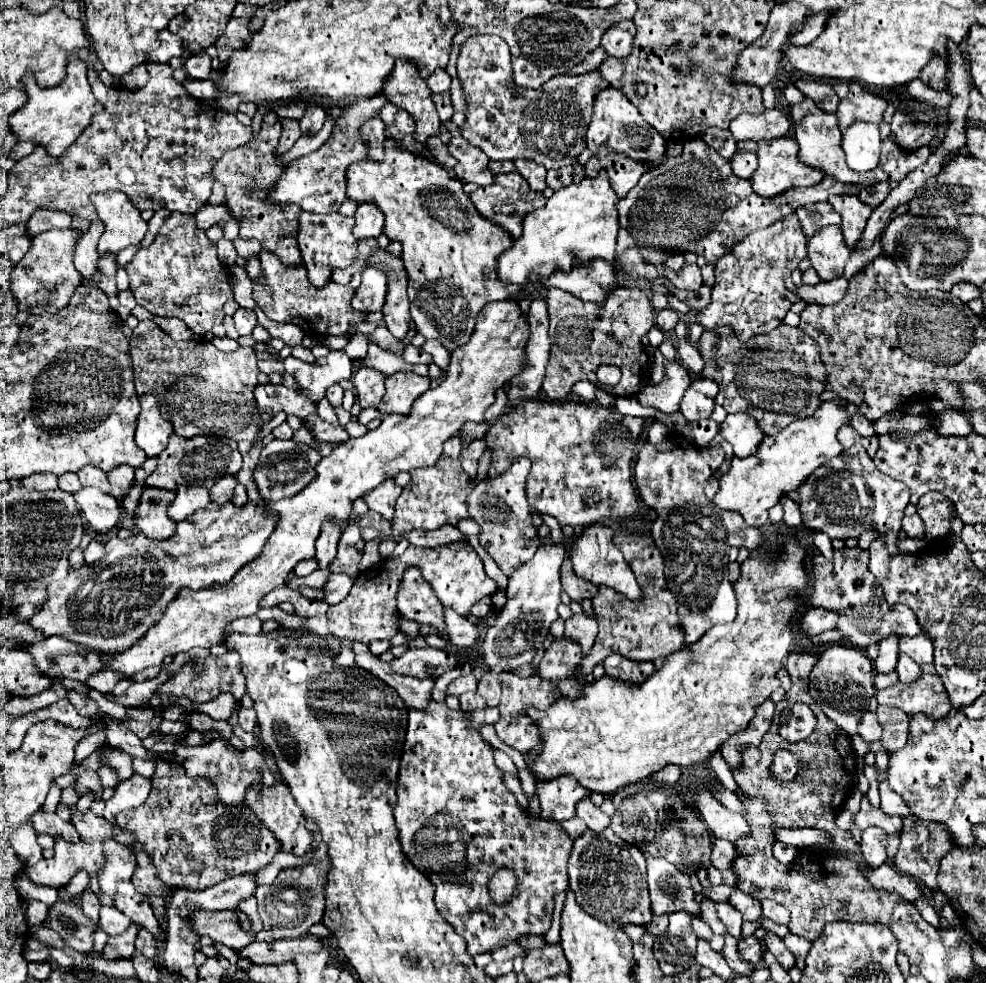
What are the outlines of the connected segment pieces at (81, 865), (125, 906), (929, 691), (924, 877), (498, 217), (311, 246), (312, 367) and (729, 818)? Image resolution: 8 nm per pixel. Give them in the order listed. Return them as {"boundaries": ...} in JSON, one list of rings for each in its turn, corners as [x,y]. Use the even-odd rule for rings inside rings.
{"boundaries":[[[[56,838],[54,858],[40,860],[36,866],[28,868],[26,874],[28,878],[40,884],[44,884],[44,876],[52,876],[52,886],[64,886],[80,870],[86,870],[90,876],[98,876],[104,864],[106,864],[106,856],[104,856],[102,844],[98,842],[72,844],[62,838]]],[[[126,882],[126,884],[118,886],[118,896],[114,896],[114,904],[136,926],[148,930],[156,938],[158,952],[162,954],[164,946],[166,946],[166,932],[160,928],[160,920],[154,916],[154,910],[152,910],[148,898],[142,892],[138,892],[132,882]]],[[[922,674],[914,684],[894,684],[890,688],[878,690],[878,704],[904,710],[908,716],[924,714],[930,720],[940,720],[950,708],[946,688],[938,674]]],[[[908,816],[904,818],[904,830],[900,836],[900,850],[894,858],[894,866],[906,874],[916,878],[924,888],[928,888],[930,892],[938,890],[938,860],[952,848],[954,844],[950,844],[950,834],[946,832],[946,828],[942,828],[942,824],[926,824],[920,822],[916,816]]],[[[518,172],[494,176],[494,184],[486,186],[486,188],[478,188],[476,192],[470,194],[470,200],[482,218],[504,228],[514,240],[522,234],[522,216],[526,216],[526,212],[532,212],[534,208],[542,208],[542,204],[546,204],[546,198],[540,192],[534,192]]],[[[300,212],[300,232],[298,232],[298,248],[302,248],[302,262],[308,270],[308,280],[322,288],[330,282],[332,270],[346,268],[358,260],[358,240],[352,234],[354,220],[334,214],[312,214]]],[[[334,350],[326,358],[318,358],[312,364],[296,360],[292,356],[284,358],[284,368],[296,378],[304,396],[320,402],[328,386],[348,380],[352,376],[352,360],[344,350]]],[[[700,790],[696,794],[694,810],[706,822],[706,826],[712,830],[716,838],[736,842],[750,834],[750,826],[746,818],[742,814],[736,814],[724,808],[708,790]]]]}

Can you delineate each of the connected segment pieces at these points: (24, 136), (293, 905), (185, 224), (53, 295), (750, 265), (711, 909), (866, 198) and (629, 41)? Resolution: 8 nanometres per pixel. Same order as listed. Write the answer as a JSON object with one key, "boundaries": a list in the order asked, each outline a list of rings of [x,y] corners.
{"boundaries":[[[[80,58],[70,60],[66,80],[54,88],[40,88],[34,78],[28,78],[34,77],[31,73],[27,72],[23,76],[22,84],[24,92],[28,94],[28,102],[8,118],[10,130],[14,132],[18,142],[32,142],[36,148],[42,146],[50,156],[60,156],[66,148],[74,144],[74,140],[82,134],[82,128],[90,124],[92,114],[96,114],[100,106],[100,102],[92,94],[86,70],[88,68]]],[[[318,844],[314,848],[314,858],[310,862],[310,866],[306,866],[300,874],[296,874],[296,878],[292,878],[292,870],[296,868],[288,868],[288,870],[282,870],[278,874],[278,878],[274,880],[274,884],[270,886],[258,886],[256,890],[256,900],[258,900],[258,914],[262,918],[262,924],[264,924],[264,930],[272,932],[274,940],[278,938],[298,938],[302,936],[304,932],[310,930],[310,926],[314,924],[320,924],[322,922],[322,916],[324,916],[324,888],[326,888],[326,874],[328,874],[328,854],[326,854],[326,844]]],[[[172,212],[160,226],[154,242],[148,248],[140,248],[124,268],[130,276],[136,304],[152,316],[180,318],[194,334],[206,334],[216,324],[222,324],[222,306],[232,298],[228,270],[216,256],[216,244],[196,226],[194,216]]],[[[48,230],[32,238],[30,250],[14,264],[12,272],[12,292],[18,300],[18,310],[32,312],[30,308],[40,308],[38,312],[52,310],[58,312],[68,306],[78,284],[84,282],[80,272],[72,264],[72,254],[76,246],[76,230]]],[[[796,214],[752,232],[742,240],[742,244],[738,244],[738,248],[734,248],[734,252],[728,252],[716,262],[712,302],[696,316],[696,320],[704,328],[730,326],[742,342],[748,342],[758,334],[768,334],[782,324],[790,306],[800,300],[796,294],[786,290],[784,282],[792,276],[802,258],[806,258],[806,236]]],[[[704,898],[702,904],[700,904],[700,918],[712,928],[714,934],[720,934],[724,936],[726,934],[726,928],[722,928],[722,922],[718,920],[718,914],[716,914],[716,902],[712,902],[710,898]]],[[[874,184],[874,186],[866,186],[866,188],[862,188],[862,192],[858,194],[858,198],[864,202],[864,204],[868,204],[870,208],[876,208],[878,204],[882,204],[884,202],[884,198],[890,194],[890,184]]],[[[622,20],[622,22],[614,24],[610,30],[604,32],[600,46],[612,58],[626,58],[632,52],[634,36],[636,36],[634,22],[632,20]]]]}

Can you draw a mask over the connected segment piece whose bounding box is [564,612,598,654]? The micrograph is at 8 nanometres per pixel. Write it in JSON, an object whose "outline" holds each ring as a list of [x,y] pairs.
{"outline":[[[580,612],[580,614],[572,614],[566,620],[566,636],[572,636],[574,640],[578,640],[582,644],[582,650],[586,654],[586,648],[590,648],[590,644],[594,642],[594,636],[598,632],[596,626],[596,618],[588,612]]]}

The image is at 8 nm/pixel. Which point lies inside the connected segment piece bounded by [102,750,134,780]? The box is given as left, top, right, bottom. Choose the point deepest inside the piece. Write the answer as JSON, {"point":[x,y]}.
{"point":[122,763]}

